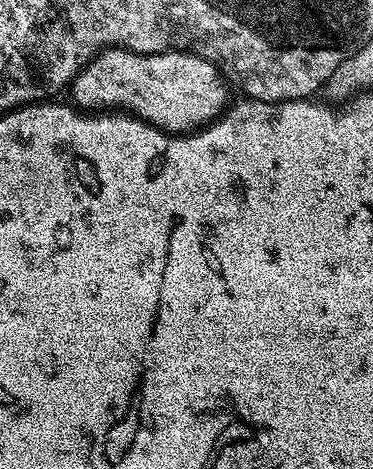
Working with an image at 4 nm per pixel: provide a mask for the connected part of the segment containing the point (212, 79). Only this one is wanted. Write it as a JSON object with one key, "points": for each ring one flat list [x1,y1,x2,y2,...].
{"points":[[125,47,103,49,74,76,73,102,82,109,121,109,171,133,189,133,214,122,228,106,228,80,217,65,188,51,141,55]]}

